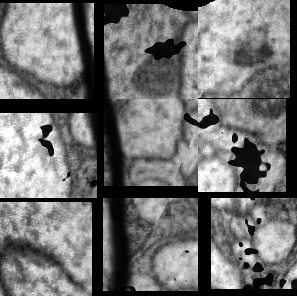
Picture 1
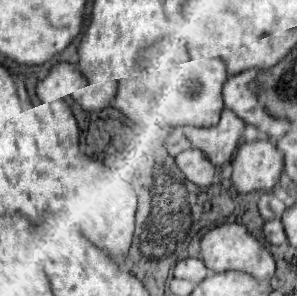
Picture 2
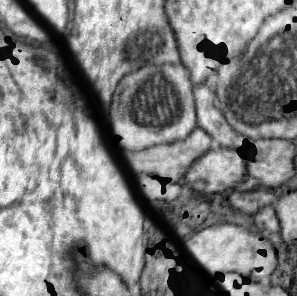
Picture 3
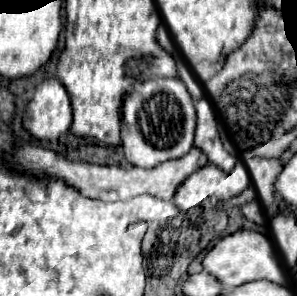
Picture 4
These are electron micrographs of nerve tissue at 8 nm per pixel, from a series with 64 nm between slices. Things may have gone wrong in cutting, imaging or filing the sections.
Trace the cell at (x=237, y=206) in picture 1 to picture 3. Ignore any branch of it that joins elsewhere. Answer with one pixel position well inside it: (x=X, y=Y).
(x=220, y=170)

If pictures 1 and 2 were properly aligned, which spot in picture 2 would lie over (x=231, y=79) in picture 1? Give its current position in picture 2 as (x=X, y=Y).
(x=275, y=55)

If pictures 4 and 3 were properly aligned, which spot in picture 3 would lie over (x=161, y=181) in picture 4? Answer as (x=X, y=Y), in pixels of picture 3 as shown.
(x=154, y=165)

